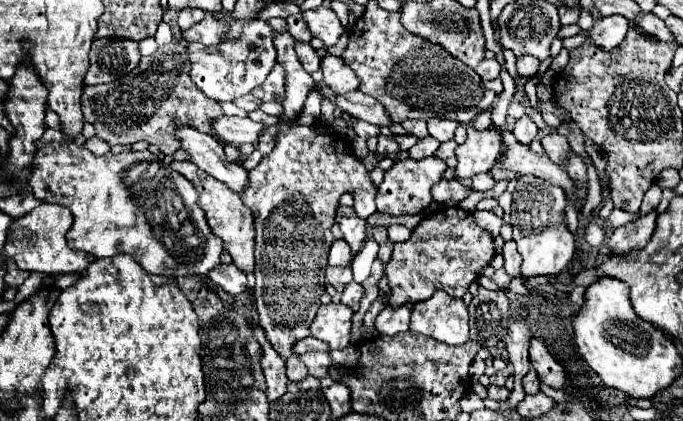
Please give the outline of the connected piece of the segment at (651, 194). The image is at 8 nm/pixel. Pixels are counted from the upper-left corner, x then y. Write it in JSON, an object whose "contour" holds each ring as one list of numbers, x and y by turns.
{"contour":[[653,184,650,189,645,193,639,215,637,218,641,218,648,214,653,209,656,209,662,199,662,189,656,184]]}

